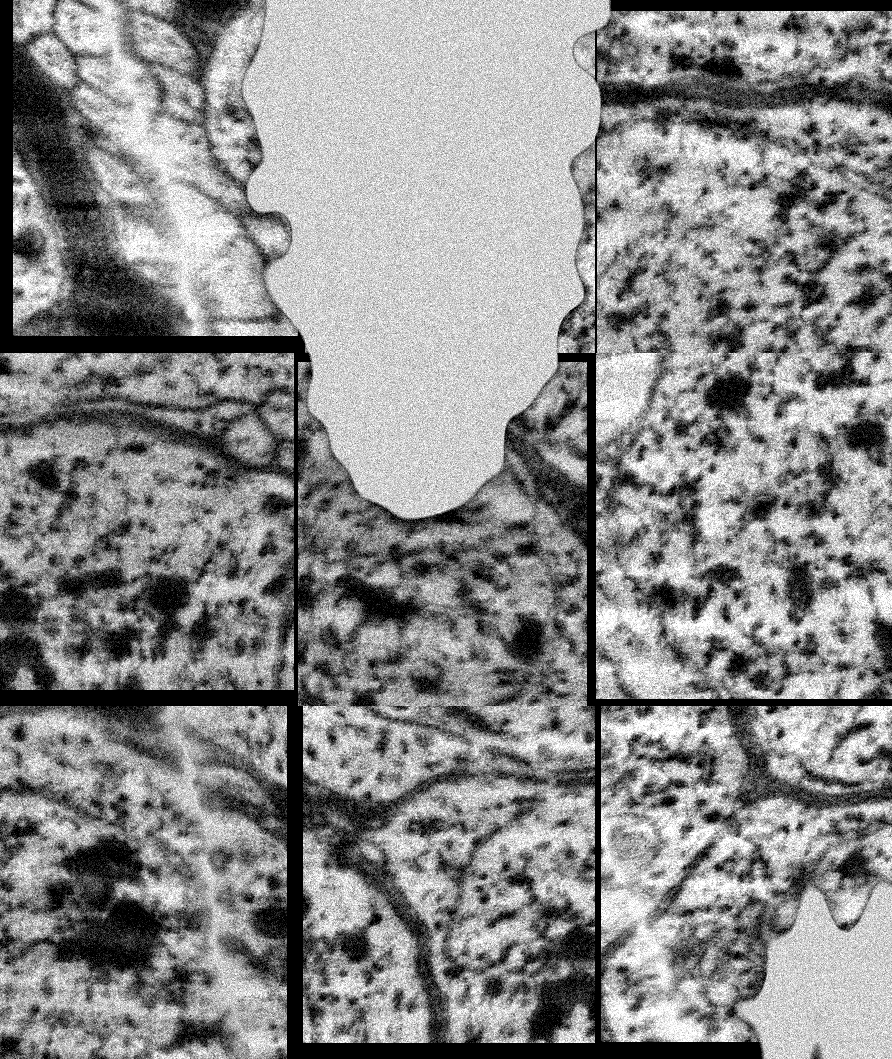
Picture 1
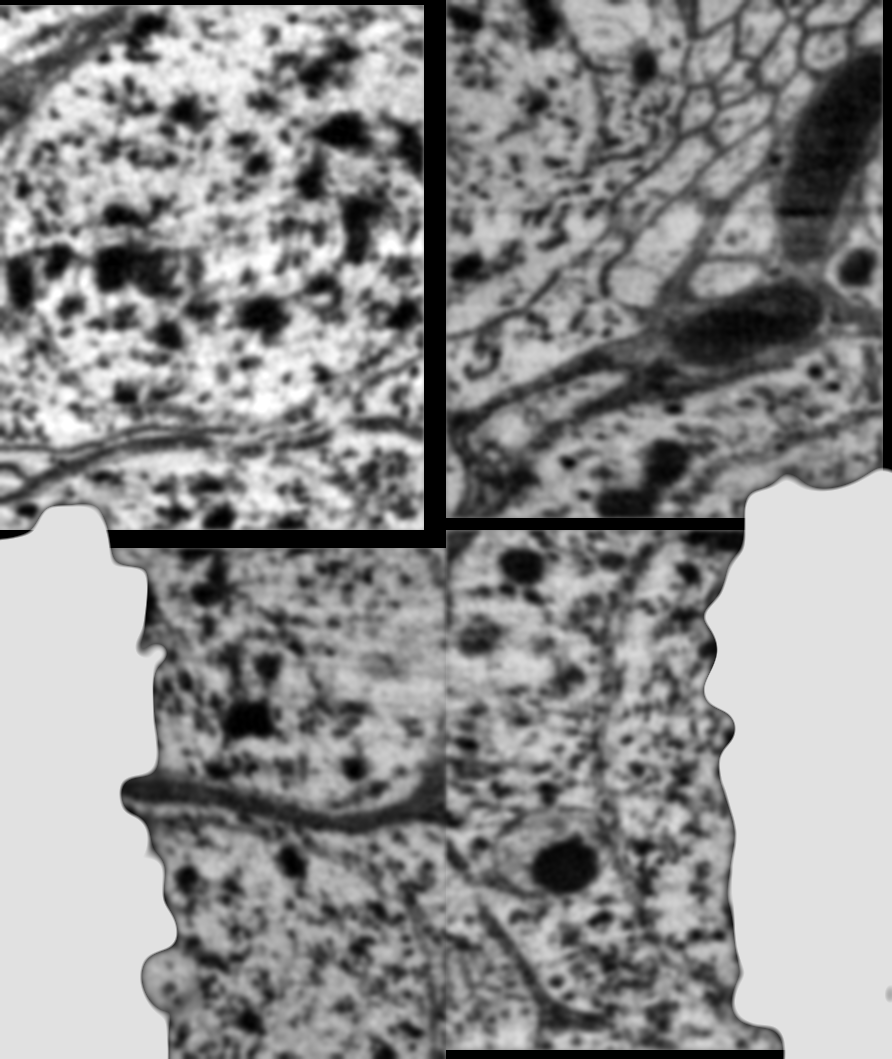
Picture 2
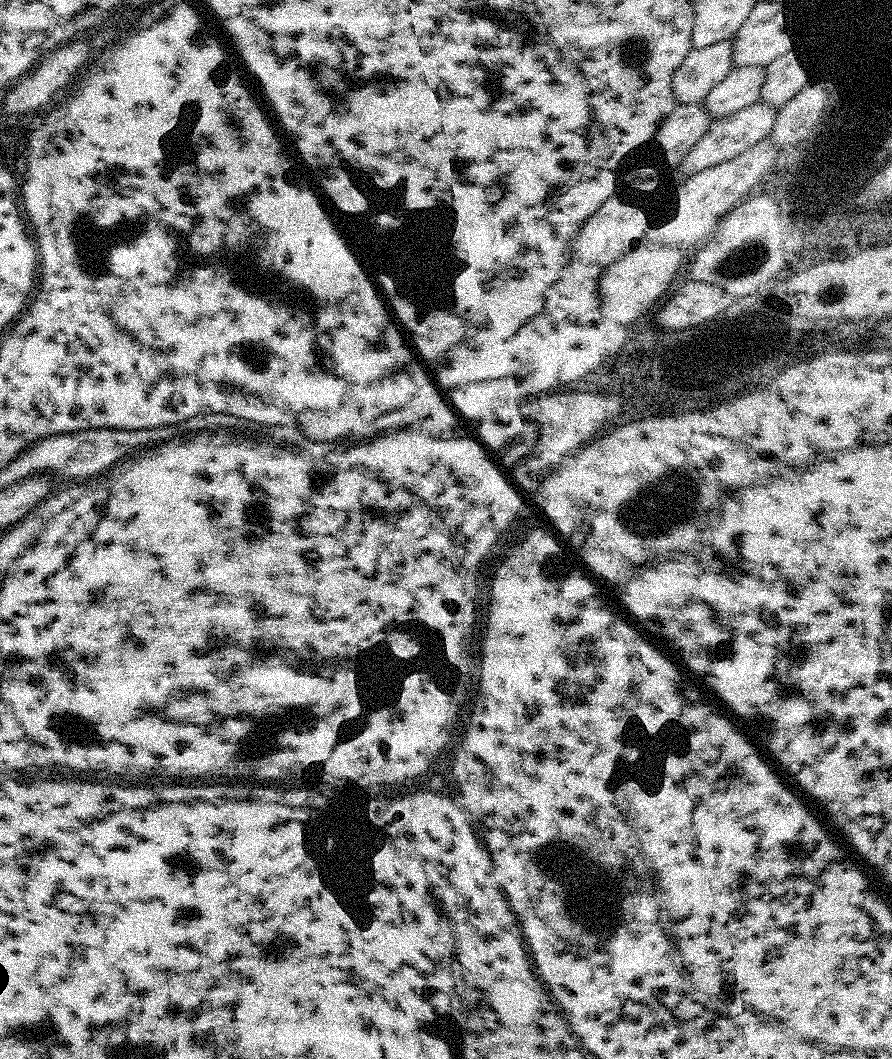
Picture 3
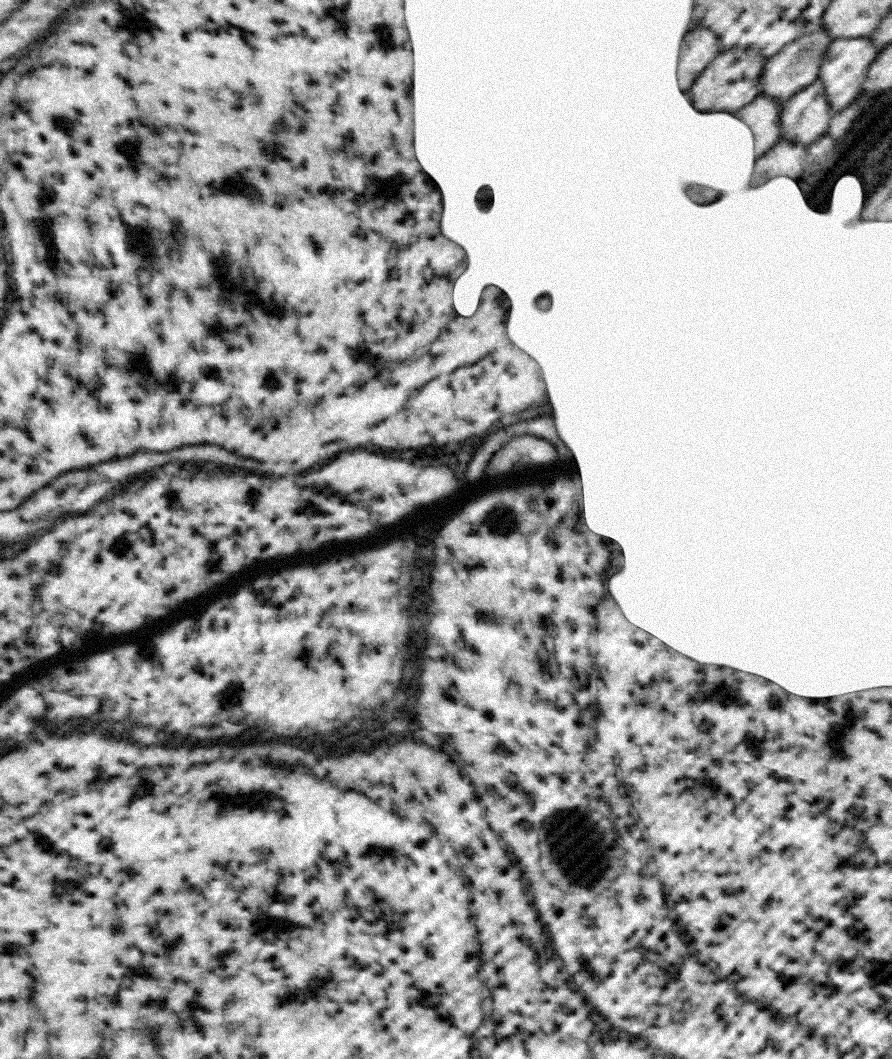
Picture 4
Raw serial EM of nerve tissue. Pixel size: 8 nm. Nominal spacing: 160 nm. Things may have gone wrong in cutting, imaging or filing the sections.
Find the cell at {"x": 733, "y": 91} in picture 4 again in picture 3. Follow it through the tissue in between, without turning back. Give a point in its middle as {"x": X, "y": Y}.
{"x": 772, "y": 29}

